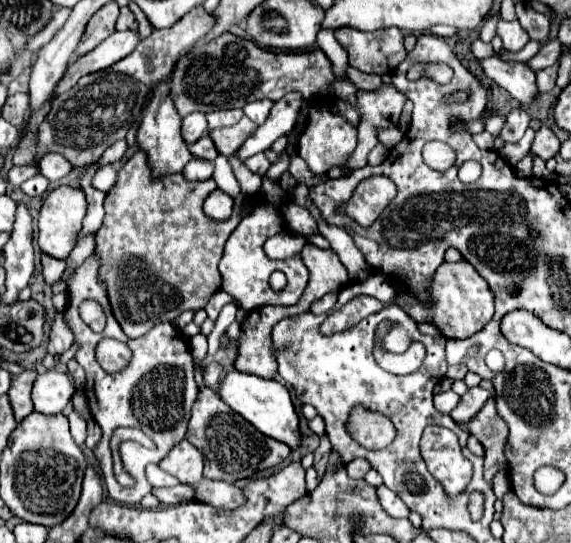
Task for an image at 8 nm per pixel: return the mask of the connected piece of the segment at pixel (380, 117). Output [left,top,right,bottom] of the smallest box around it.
[327,85,405,177]

